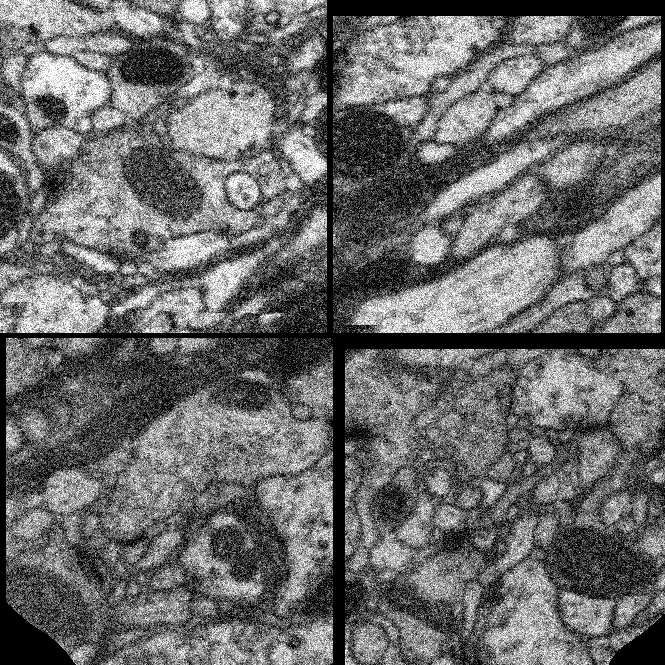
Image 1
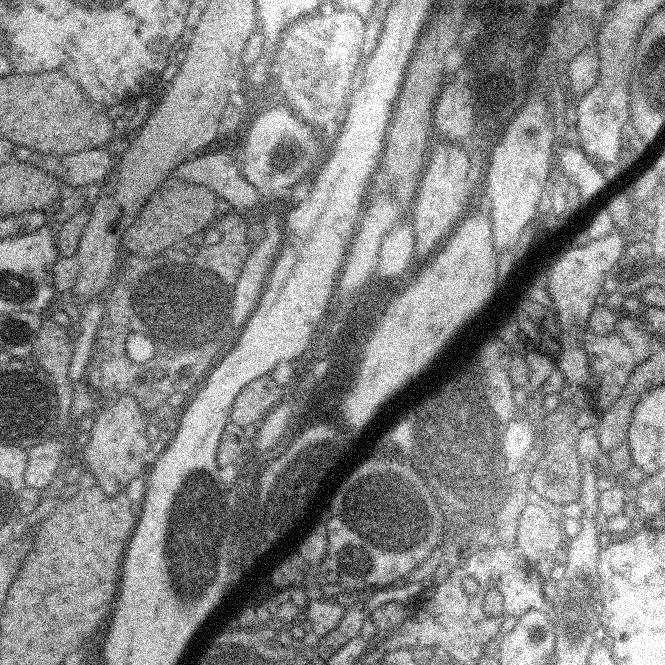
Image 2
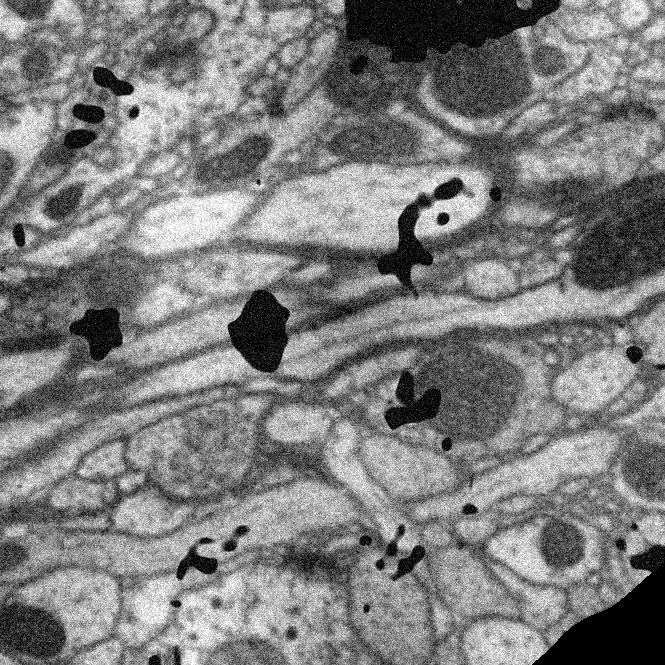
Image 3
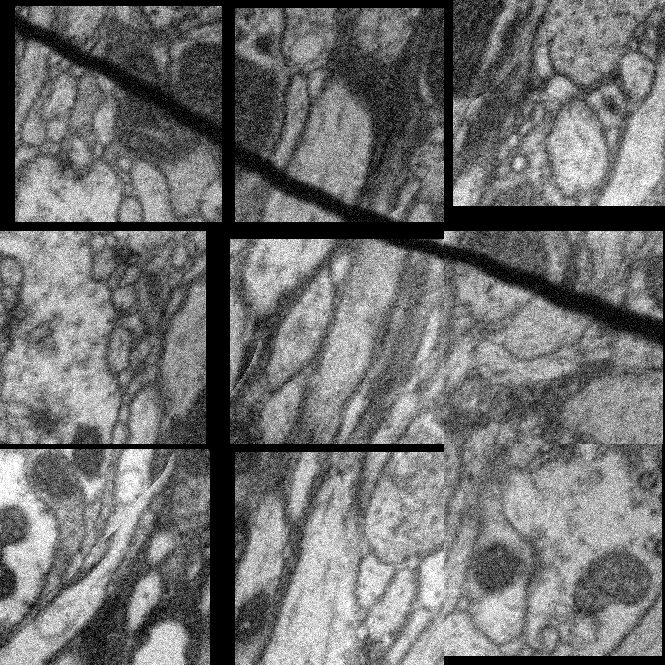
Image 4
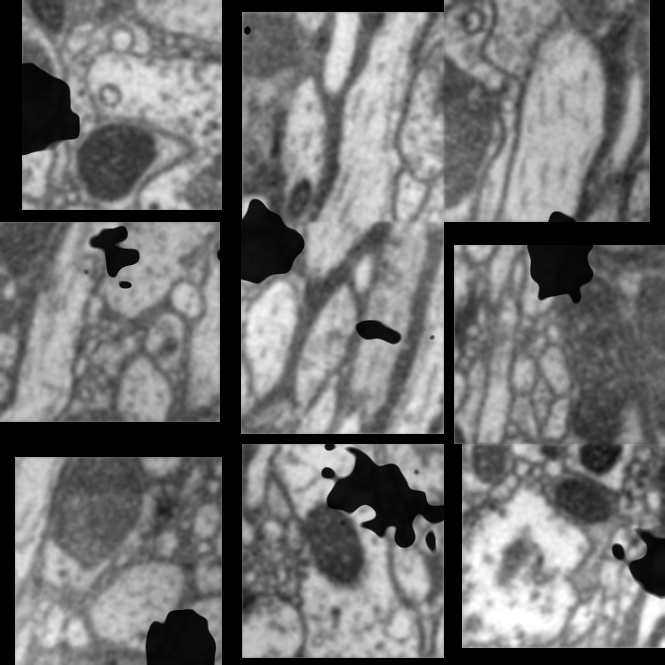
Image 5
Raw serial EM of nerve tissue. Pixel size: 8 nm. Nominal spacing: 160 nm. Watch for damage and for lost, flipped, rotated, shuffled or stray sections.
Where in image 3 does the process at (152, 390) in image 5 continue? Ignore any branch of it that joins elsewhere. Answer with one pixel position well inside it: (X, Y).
(593, 382)

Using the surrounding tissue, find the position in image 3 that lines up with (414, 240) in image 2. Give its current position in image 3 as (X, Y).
(264, 280)

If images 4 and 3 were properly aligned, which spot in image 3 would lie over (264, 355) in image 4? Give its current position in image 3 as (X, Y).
(226, 244)

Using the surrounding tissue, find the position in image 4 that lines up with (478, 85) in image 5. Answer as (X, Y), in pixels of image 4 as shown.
(258, 86)

